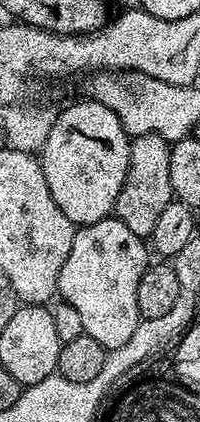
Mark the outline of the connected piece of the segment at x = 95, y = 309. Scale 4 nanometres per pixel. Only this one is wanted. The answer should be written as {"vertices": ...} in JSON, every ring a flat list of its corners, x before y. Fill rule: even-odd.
{"vertices":[[114,215,75,230,73,247,65,258,65,267,61,267,58,296,67,301,69,307,77,310,84,334,97,339,97,343,101,343,108,351,123,346,139,326,141,318,137,305,137,287,149,266,147,253,148,242,133,235,133,231,129,231,129,227,125,227,125,223,121,223]]}

